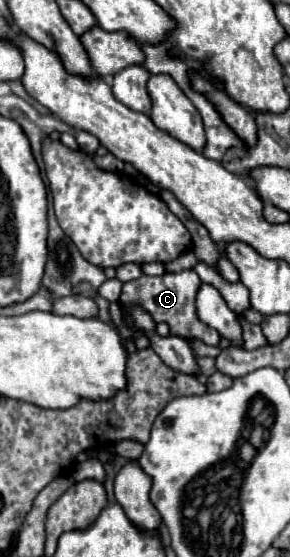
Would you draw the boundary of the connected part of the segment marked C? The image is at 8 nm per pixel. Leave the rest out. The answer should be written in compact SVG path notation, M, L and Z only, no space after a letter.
M187 269L181 273L165 273L161 277L149 277L149 275L141 275L135 281L129 281L123 285L121 297L119 297L119 305L141 305L141 309L145 309L155 323L167 323L169 325L169 333L187 341L203 341L205 345L219 345L221 335L199 321L197 311L195 311L195 293L201 285L201 279L195 271Z

